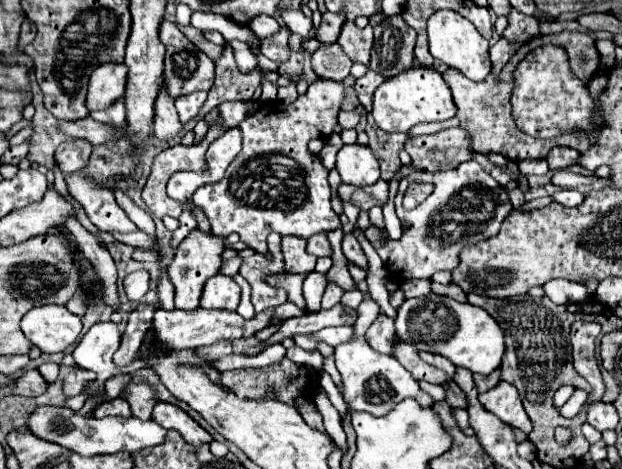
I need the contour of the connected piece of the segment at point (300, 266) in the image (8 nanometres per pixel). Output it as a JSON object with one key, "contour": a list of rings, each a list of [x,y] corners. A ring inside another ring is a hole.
{"contour":[[[284,236],[282,238],[282,254],[284,254],[284,268],[290,274],[310,274],[316,264],[316,256],[306,252],[306,240],[298,236]]]}

